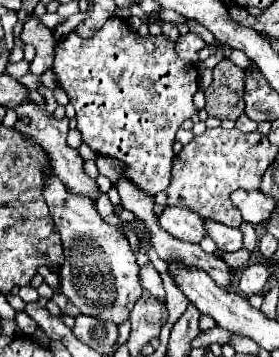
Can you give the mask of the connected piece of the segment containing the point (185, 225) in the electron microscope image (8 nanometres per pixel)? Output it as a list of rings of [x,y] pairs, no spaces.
[[[167,207],[159,217],[159,223],[169,235],[187,243],[201,243],[201,239],[207,237],[205,221],[199,217],[199,213],[185,207]]]

